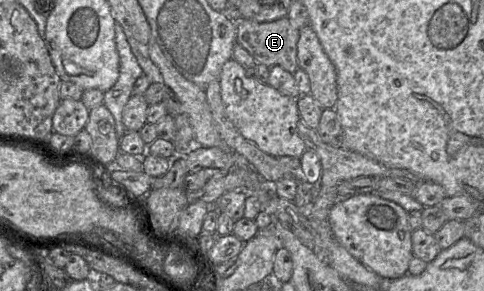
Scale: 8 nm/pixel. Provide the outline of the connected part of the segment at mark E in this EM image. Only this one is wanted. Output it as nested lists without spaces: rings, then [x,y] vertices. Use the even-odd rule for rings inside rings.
[[[288,16],[271,22],[248,19],[237,22],[237,43],[246,49],[257,63],[268,67],[279,65],[292,74],[299,68],[299,34],[300,31],[292,26]]]

